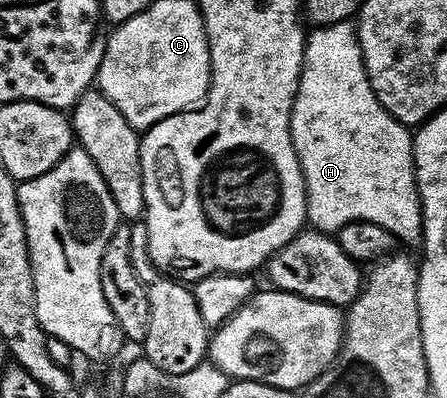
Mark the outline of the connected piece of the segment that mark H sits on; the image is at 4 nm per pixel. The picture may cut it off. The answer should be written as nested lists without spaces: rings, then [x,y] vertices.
[[[349,22],[330,24],[318,27],[308,33],[305,41],[305,62],[301,65],[301,80],[297,83],[297,97],[293,100],[293,110],[289,117],[289,129],[293,135],[293,145],[303,170],[305,179],[305,197],[307,210],[305,211],[308,223],[316,231],[326,234],[336,234],[343,226],[356,220],[366,220],[372,224],[383,226],[392,236],[396,236],[402,245],[420,245],[423,240],[423,221],[421,219],[421,197],[417,195],[417,171],[413,169],[413,136],[410,129],[399,123],[394,116],[386,112],[385,107],[377,100],[369,76],[365,73],[365,61],[361,59],[361,46],[357,42],[354,25]]]

